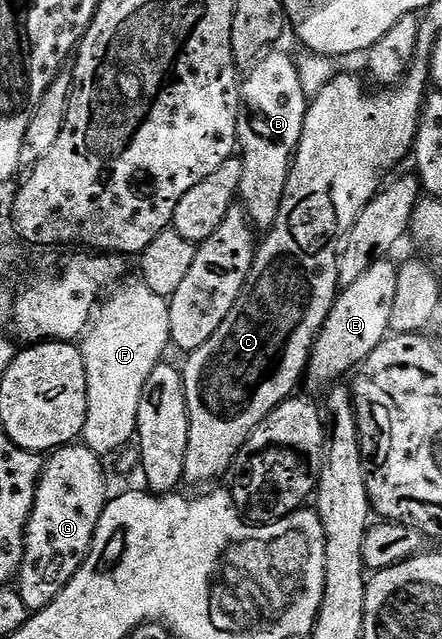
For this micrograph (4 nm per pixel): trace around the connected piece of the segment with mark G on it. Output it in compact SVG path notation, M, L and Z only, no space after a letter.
M80 443L63 446L47 458L24 534L24 561L18 574L22 603L26 603L29 611L39 611L54 603L66 583L74 579L92 550L94 531L109 497L99 459Z

